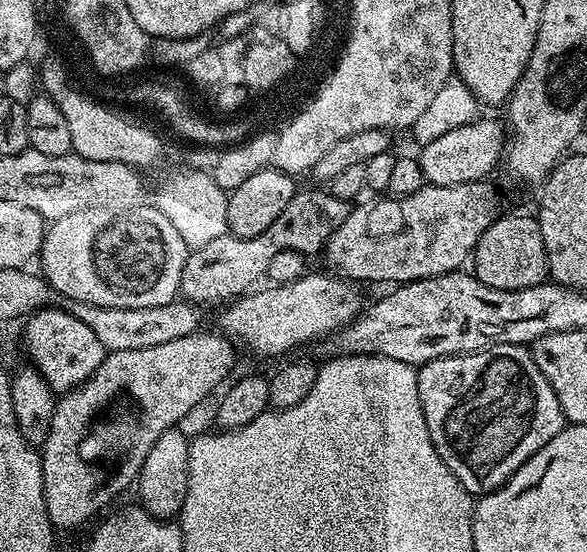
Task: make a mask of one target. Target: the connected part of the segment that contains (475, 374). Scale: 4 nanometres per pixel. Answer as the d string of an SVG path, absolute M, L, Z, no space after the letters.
M493 345L475 353L457 353L454 357L439 357L419 366L418 399L426 419L426 431L434 443L434 451L450 467L467 493L493 493L505 485L554 435L566 427L566 418L558 403L558 395L546 383L542 371L534 363L531 352L522 345Z

